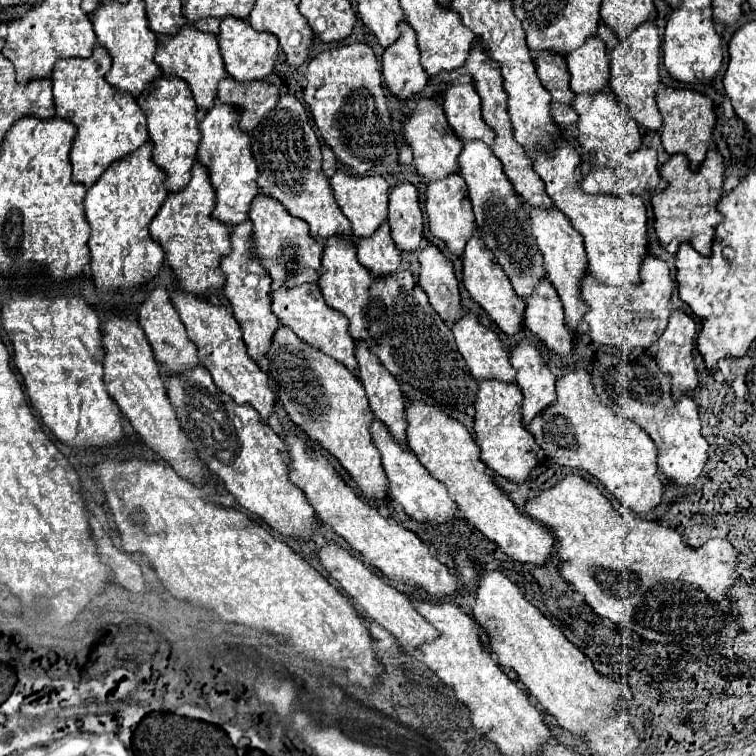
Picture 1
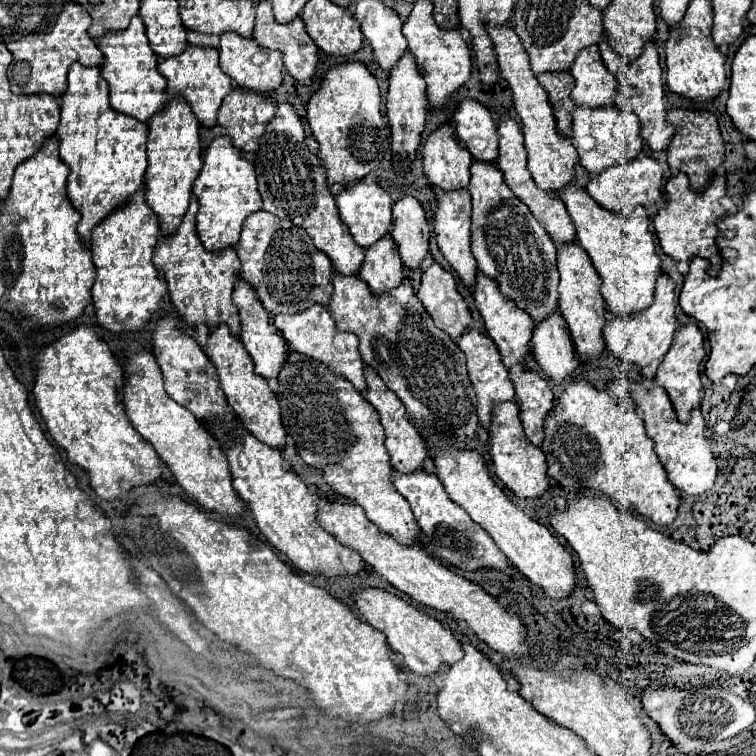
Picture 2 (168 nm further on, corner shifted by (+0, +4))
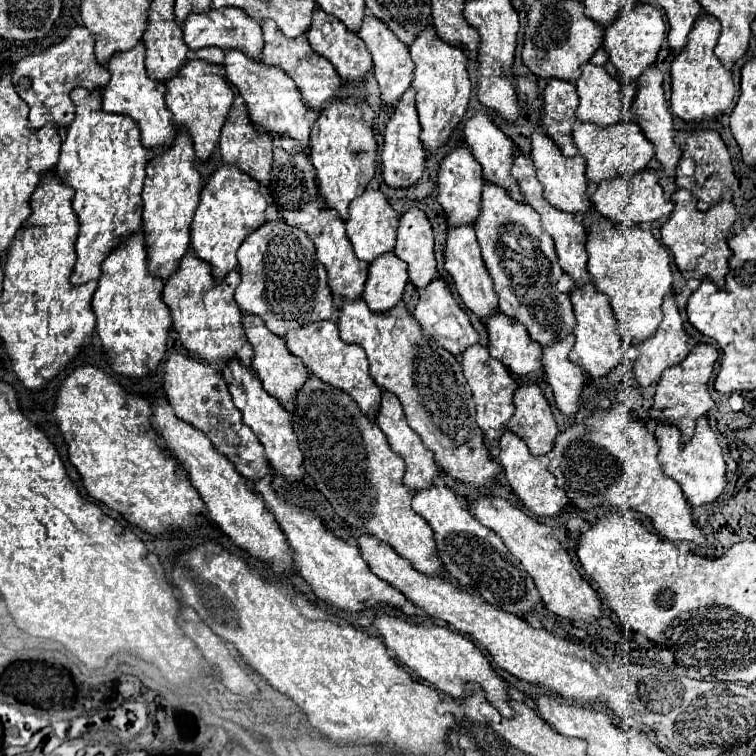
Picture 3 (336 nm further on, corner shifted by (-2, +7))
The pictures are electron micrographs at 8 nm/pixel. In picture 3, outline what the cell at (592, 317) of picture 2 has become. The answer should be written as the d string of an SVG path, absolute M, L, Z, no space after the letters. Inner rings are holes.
M589 282L585 286L575 286L573 292L569 294L569 298L573 302L573 310L575 310L575 318L577 318L575 346L569 354L569 360L573 364L577 364L579 368L583 368L583 372L589 378L601 380L625 358L625 346L619 336L617 318L607 302L607 296L599 296L593 282Z

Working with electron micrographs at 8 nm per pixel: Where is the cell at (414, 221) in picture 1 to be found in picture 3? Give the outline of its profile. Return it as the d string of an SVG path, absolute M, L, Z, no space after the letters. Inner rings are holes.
M413 208L399 220L397 230L397 246L395 256L407 262L409 266L409 282L419 290L433 282L437 272L437 262L433 254L433 230L427 216Z

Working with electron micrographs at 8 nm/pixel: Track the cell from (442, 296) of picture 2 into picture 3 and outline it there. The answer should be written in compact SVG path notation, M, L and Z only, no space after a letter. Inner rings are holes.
M437 278L437 282L431 282L431 286L425 286L423 290L419 290L419 304L415 308L415 318L423 326L423 334L431 336L441 348L449 350L455 356L463 354L469 346L477 344L477 340L479 340L479 334L471 326L469 316L461 310L461 306L453 298L449 286L441 278Z

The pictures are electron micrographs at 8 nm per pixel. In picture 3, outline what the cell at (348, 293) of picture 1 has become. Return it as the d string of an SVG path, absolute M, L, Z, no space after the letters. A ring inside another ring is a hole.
M363 300L347 302L339 310L339 332L343 342L359 344L367 352L371 378L375 380L377 386L399 398L407 422L421 436L423 444L435 454L437 466L469 488L491 490L491 486L497 482L497 476L501 474L501 466L489 458L489 452L483 444L483 432L475 422L475 402L461 374L459 360L451 352L435 346L435 342L425 338L419 322L415 322L415 316L411 316L403 304L395 306L387 314L373 314Z

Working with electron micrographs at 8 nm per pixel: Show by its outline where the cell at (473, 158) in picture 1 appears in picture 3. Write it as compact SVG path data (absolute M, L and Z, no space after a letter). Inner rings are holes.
M487 182L475 232L487 270L495 282L499 312L521 322L527 328L529 338L543 348L565 340L575 330L577 322L569 296L561 294L555 286L563 270L557 262L551 236L541 228L539 214L535 214L531 206L515 202L499 186Z

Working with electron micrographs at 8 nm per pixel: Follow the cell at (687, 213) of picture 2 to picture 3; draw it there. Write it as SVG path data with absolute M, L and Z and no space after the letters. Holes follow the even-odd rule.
M679 188L671 196L675 208L671 218L661 226L661 240L663 244L673 252L675 264L685 280L701 280L709 278L717 288L725 286L725 274L727 274L727 258L731 256L731 250L727 246L729 230L737 218L737 210L731 202L721 202L707 212L697 210L697 198L689 192Z

